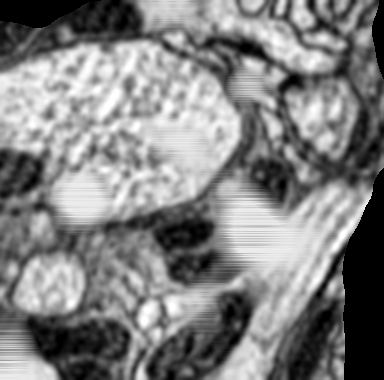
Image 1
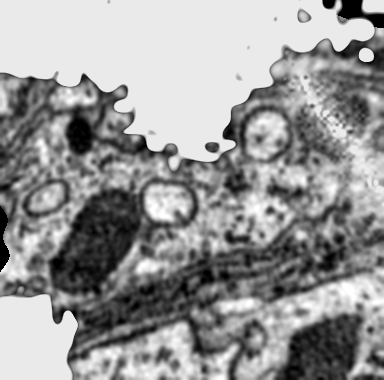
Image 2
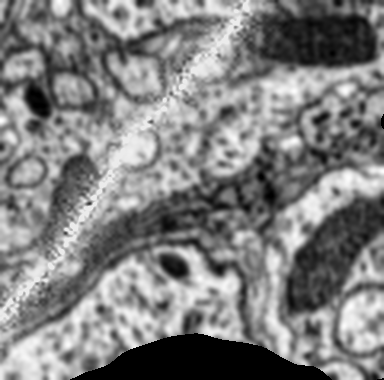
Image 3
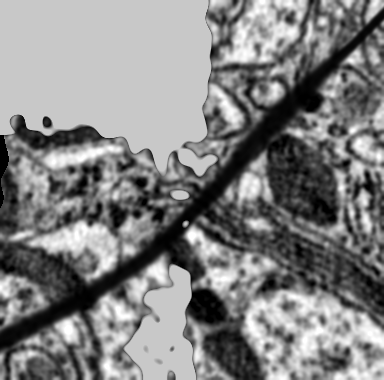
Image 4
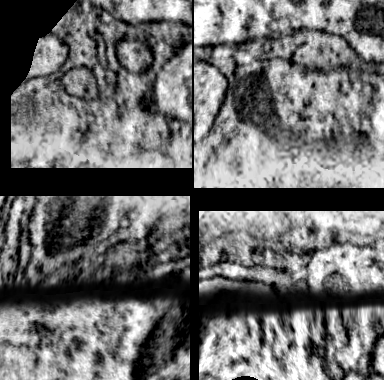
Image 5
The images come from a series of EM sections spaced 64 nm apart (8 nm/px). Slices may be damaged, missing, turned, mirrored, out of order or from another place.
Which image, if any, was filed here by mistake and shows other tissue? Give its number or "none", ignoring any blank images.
1

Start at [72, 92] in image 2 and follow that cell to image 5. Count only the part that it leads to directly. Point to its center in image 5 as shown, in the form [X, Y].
[42, 55]

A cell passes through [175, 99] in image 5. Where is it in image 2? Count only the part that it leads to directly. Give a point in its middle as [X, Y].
[267, 135]

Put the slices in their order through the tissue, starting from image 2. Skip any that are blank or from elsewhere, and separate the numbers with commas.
2, 3, 4, 5

